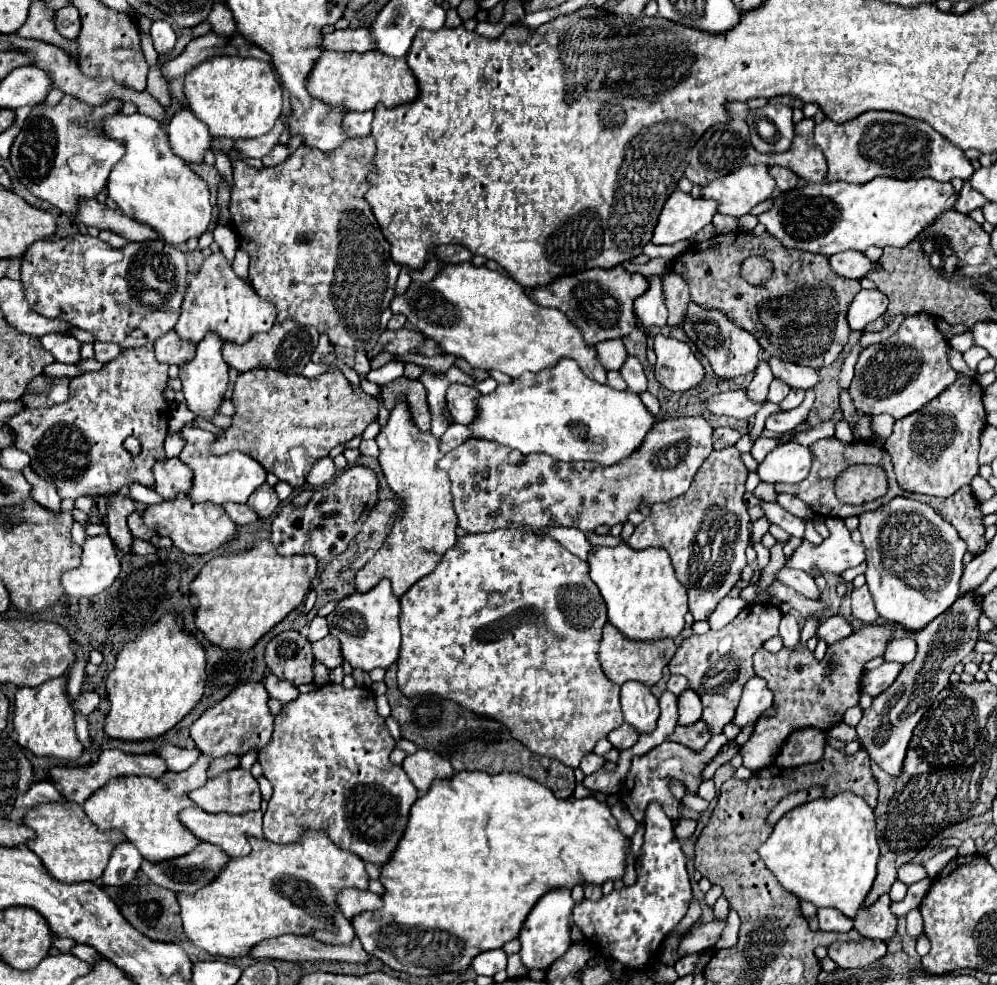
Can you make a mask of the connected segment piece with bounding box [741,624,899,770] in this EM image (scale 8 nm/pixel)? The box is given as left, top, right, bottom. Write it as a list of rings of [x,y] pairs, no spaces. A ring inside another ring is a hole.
[[[895,624],[863,626],[861,630],[853,632],[849,638],[827,648],[827,660],[821,660],[821,662],[815,660],[815,656],[803,646],[783,648],[777,654],[771,654],[765,648],[761,648],[753,656],[755,674],[765,678],[769,688],[773,690],[775,694],[773,706],[777,708],[777,714],[773,718],[761,718],[757,722],[753,736],[741,748],[743,766],[749,770],[759,770],[771,764],[775,750],[781,748],[787,736],[797,728],[827,730],[833,724],[839,724],[843,720],[845,710],[859,704],[863,664],[871,658],[883,656],[887,640],[891,638],[895,628],[899,626]]]

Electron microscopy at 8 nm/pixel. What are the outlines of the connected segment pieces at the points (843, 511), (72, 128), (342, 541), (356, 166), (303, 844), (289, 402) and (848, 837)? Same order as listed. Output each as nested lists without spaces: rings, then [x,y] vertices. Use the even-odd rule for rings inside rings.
[[[825,438],[825,440],[817,440],[815,444],[809,446],[811,448],[811,454],[813,454],[813,466],[811,466],[811,472],[809,476],[799,482],[799,484],[779,484],[779,488],[775,488],[779,494],[781,492],[787,492],[787,494],[793,494],[797,498],[801,498],[803,502],[807,502],[811,506],[811,510],[823,518],[829,518],[829,516],[837,516],[837,518],[847,518],[847,516],[859,516],[861,512],[865,510],[873,510],[877,508],[879,504],[885,504],[887,500],[895,498],[895,496],[909,496],[909,492],[901,490],[897,486],[897,482],[889,484],[889,490],[883,498],[879,500],[873,500],[873,502],[867,502],[859,508],[845,508],[845,504],[839,504],[839,498],[835,496],[835,480],[839,476],[839,472],[847,470],[847,466],[857,466],[857,464],[873,464],[873,466],[881,466],[885,472],[889,470],[887,466],[891,466],[891,460],[887,456],[887,450],[881,450],[881,448],[875,448],[873,444],[869,442],[851,442],[851,444],[843,444],[839,442],[837,438]]]
[[[63,96],[55,108],[45,108],[43,104],[35,106],[31,116],[25,120],[23,130],[15,138],[9,156],[21,184],[35,198],[57,206],[67,216],[75,216],[79,212],[79,202],[83,198],[95,198],[105,188],[113,164],[123,158],[123,144],[113,142],[99,130],[91,128],[95,122],[117,112],[119,108],[121,102],[118,99],[107,102],[105,106],[91,108],[71,96]],[[77,118],[87,118],[89,126],[85,128],[77,124]]]
[[[349,466],[327,488],[307,488],[295,498],[287,500],[271,524],[271,542],[281,556],[311,554],[317,560],[339,556],[347,544],[357,536],[361,524],[377,502],[377,478],[361,466]]]
[[[359,136],[359,138],[351,138],[347,140],[343,146],[339,146],[337,150],[331,150],[331,152],[315,152],[315,148],[303,148],[299,146],[295,150],[295,154],[291,158],[287,158],[285,162],[281,162],[279,166],[273,166],[273,168],[251,168],[247,166],[243,160],[233,160],[233,176],[235,176],[235,186],[233,186],[233,192],[231,192],[231,204],[229,204],[229,210],[231,210],[231,216],[233,216],[233,228],[235,232],[239,234],[239,246],[249,252],[251,256],[251,280],[253,280],[253,288],[259,296],[263,296],[267,302],[271,302],[277,310],[277,322],[283,322],[287,318],[295,320],[295,322],[301,322],[303,326],[315,326],[321,334],[327,332],[331,344],[335,346],[347,346],[347,348],[353,348],[353,350],[365,350],[369,352],[373,346],[375,346],[375,340],[379,338],[381,334],[381,328],[379,328],[379,314],[383,310],[389,308],[395,292],[395,282],[397,282],[397,276],[399,276],[399,270],[401,266],[397,266],[391,256],[389,256],[389,242],[383,238],[381,234],[381,228],[379,224],[375,222],[375,216],[371,212],[371,208],[367,206],[365,202],[365,192],[369,188],[367,184],[367,174],[371,172],[373,168],[373,156],[375,156],[375,142],[373,142],[373,136]]]
[[[307,832],[307,836],[303,836],[303,840],[297,844],[275,844],[269,840],[255,838],[251,840],[251,846],[253,852],[249,856],[233,858],[229,866],[207,888],[201,888],[191,896],[177,894],[187,938],[209,954],[225,958],[243,958],[249,956],[249,952],[259,942],[283,934],[311,936],[313,930],[335,932],[333,914],[335,910],[339,910],[337,894],[345,888],[369,888],[365,862],[359,856],[331,844],[331,840],[323,838],[321,832]]]
[[[251,370],[239,374],[239,378],[235,380],[233,404],[233,426],[217,436],[213,452],[227,454],[239,450],[255,458],[267,472],[275,474],[283,482],[289,482],[293,488],[299,488],[307,482],[307,474],[313,468],[315,460],[325,458],[335,446],[345,444],[355,436],[363,436],[365,428],[379,416],[379,402],[365,392],[355,392],[351,382],[339,370],[325,372],[313,380],[305,376],[289,376],[279,370]]]
[[[851,792],[827,800],[819,798],[803,806],[797,806],[775,824],[773,834],[761,844],[759,856],[763,864],[773,872],[777,882],[799,900],[811,902],[817,908],[831,906],[841,914],[845,914],[847,918],[855,918],[877,876],[879,846],[875,836],[873,810],[867,806],[865,800],[859,800],[859,796],[851,796]]]

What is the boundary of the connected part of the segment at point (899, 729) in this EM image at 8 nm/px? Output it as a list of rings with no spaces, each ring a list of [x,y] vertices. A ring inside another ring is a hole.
[[[975,590],[959,596],[955,604],[943,612],[943,616],[937,616],[931,624],[927,624],[927,628],[923,628],[923,632],[915,634],[917,656],[913,662],[903,666],[895,682],[885,692],[875,696],[873,704],[863,710],[863,718],[857,724],[857,736],[867,748],[871,760],[877,762],[885,772],[891,772],[891,776],[899,774],[899,766],[903,766],[903,756],[915,726],[929,710],[935,696],[947,688],[953,668],[973,652],[979,640],[977,622],[981,612],[981,598],[975,596]]]

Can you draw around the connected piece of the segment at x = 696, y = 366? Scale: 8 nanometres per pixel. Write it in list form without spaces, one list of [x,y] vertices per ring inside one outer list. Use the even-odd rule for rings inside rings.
[[[657,334],[655,336],[655,378],[671,392],[687,392],[705,378],[701,360],[685,342]]]

